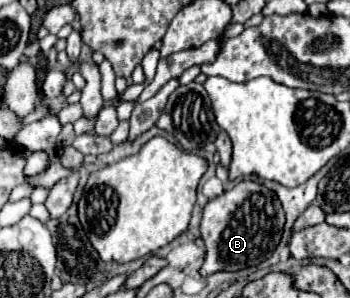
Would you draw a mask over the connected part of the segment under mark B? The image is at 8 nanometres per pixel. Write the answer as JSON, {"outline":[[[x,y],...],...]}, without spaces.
{"outline":[[[243,180],[233,190],[209,200],[201,220],[201,238],[207,248],[201,276],[259,266],[275,252],[283,234],[283,224],[285,216],[275,192],[251,180]]]}

